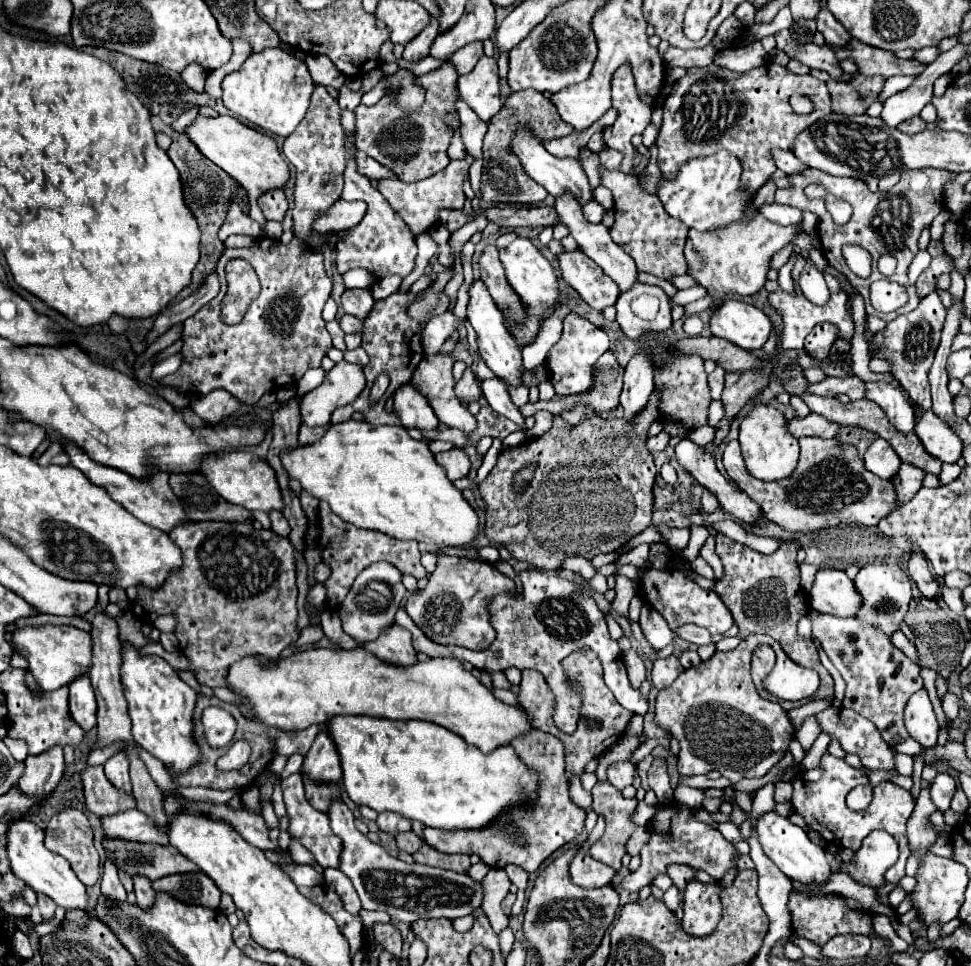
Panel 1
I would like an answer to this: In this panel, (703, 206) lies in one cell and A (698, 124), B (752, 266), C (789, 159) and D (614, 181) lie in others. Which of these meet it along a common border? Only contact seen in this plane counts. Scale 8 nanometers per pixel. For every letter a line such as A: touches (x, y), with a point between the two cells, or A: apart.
A: touches (710, 155)
B: touches (715, 228)
C: apart
D: touches (668, 213)

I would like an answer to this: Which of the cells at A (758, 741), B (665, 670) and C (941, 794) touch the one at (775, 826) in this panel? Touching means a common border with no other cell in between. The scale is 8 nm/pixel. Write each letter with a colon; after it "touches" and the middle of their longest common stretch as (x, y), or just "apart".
A: apart
B: apart
C: apart

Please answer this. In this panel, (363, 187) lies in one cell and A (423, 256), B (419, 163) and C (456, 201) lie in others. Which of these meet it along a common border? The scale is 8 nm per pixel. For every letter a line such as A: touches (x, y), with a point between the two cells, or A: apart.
A: touches (415, 257)
B: touches (355, 128)
C: touches (396, 211)

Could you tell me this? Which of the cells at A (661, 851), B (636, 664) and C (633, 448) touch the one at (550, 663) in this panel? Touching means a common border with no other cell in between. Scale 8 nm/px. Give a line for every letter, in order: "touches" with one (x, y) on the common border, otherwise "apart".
A: apart
B: touches (627, 673)
C: touches (541, 569)

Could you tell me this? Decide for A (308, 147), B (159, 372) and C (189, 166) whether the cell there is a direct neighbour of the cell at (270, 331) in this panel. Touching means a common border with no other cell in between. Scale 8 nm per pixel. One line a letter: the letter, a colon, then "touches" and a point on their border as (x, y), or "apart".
A: touches (302, 244)
B: touches (175, 370)
C: touches (218, 258)

